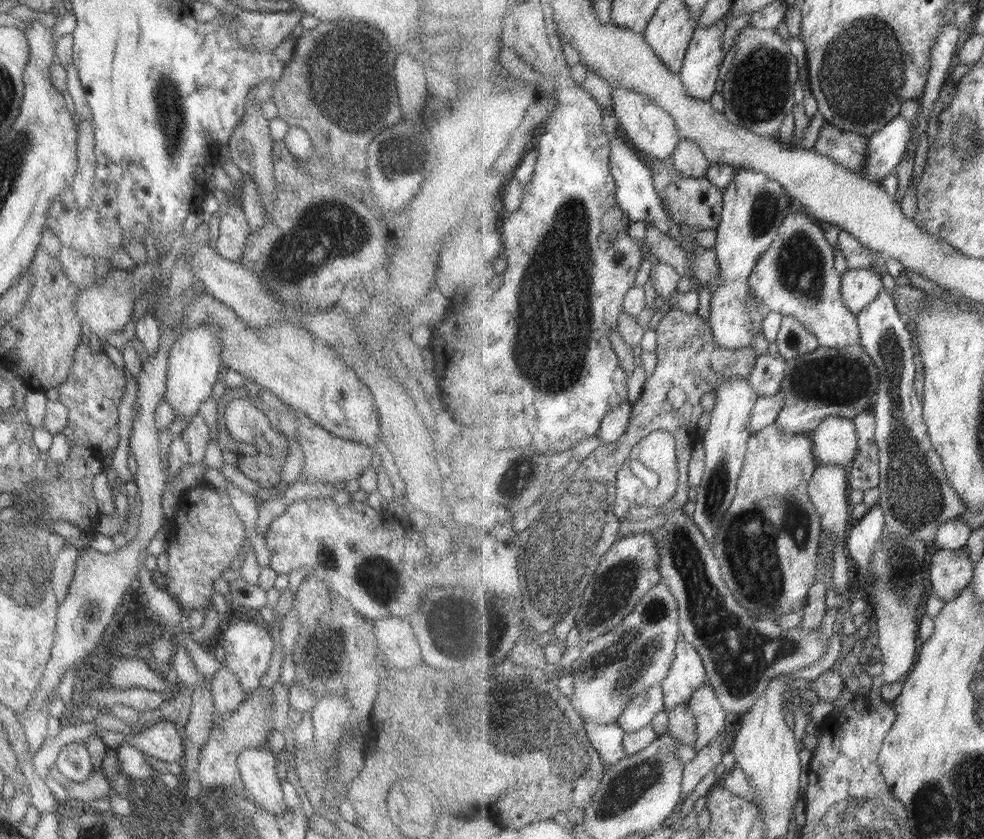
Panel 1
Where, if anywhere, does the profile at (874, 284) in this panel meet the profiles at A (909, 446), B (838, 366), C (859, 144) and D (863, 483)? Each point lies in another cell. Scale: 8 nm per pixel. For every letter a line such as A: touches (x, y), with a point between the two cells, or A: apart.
A: touches (871, 302)
B: apart
C: apart
D: apart

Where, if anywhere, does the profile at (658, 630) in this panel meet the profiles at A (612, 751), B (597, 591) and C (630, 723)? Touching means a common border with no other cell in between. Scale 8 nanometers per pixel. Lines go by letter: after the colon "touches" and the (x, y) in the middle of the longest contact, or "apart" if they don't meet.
A: touches (600, 723)
B: touches (627, 615)
C: touches (637, 694)

